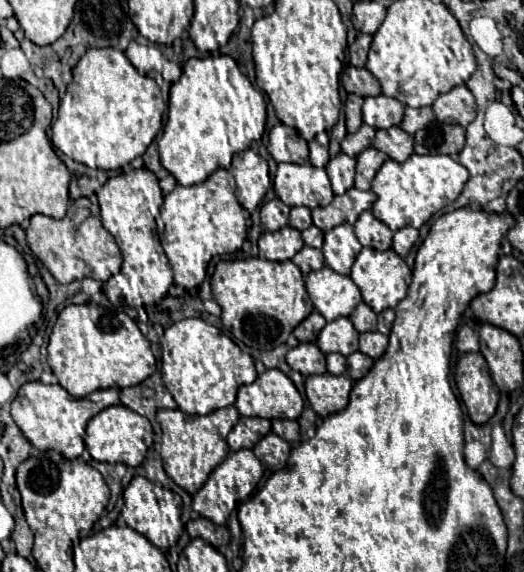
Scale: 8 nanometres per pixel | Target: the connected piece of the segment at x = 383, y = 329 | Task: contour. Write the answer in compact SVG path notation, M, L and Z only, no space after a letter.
M383 310L383 312L379 314L379 320L377 320L377 330L379 330L381 334L385 334L385 336L387 336L387 334L391 332L393 320L395 320L393 310Z

